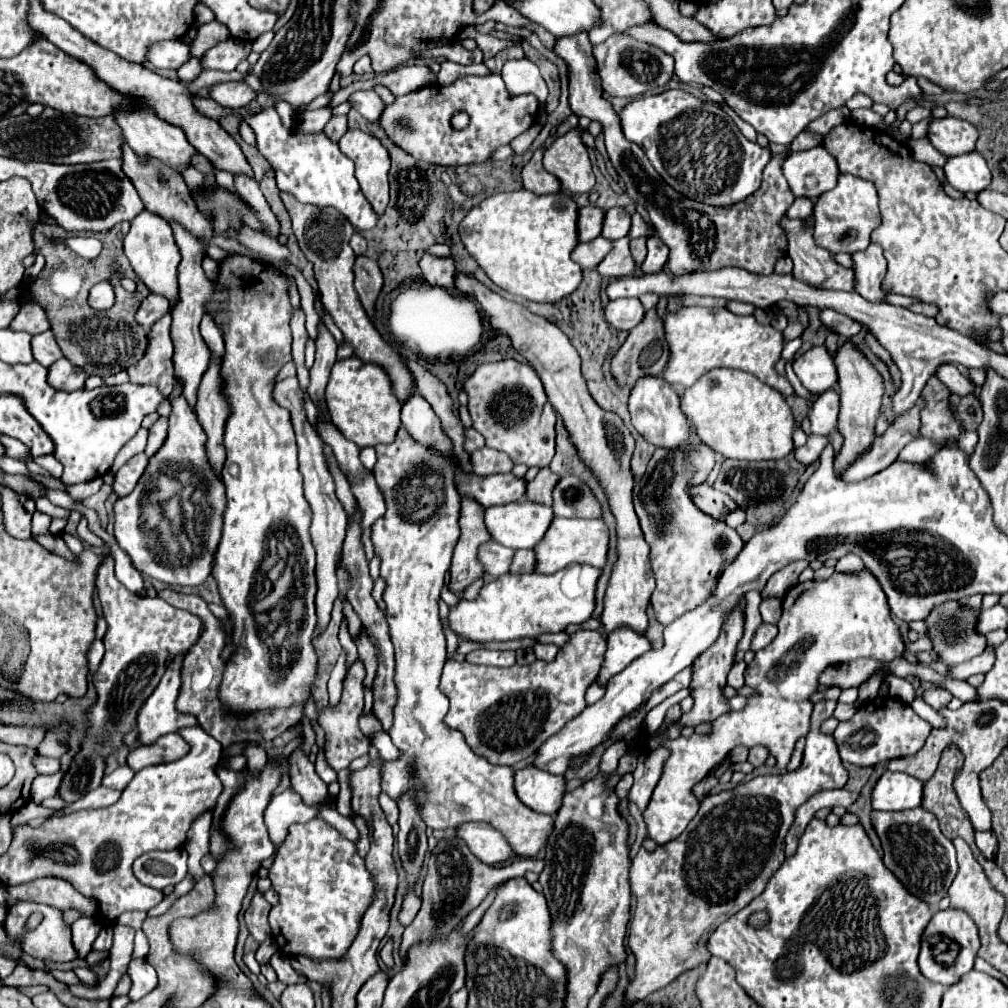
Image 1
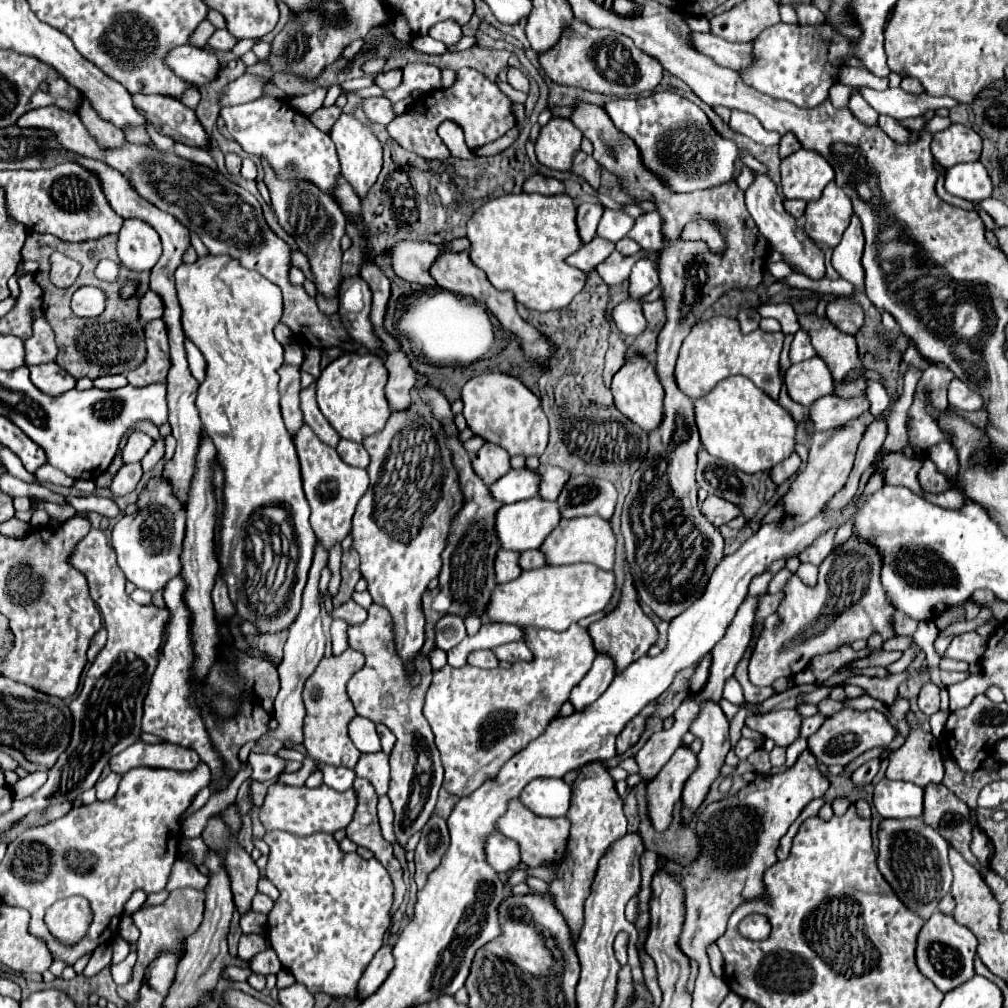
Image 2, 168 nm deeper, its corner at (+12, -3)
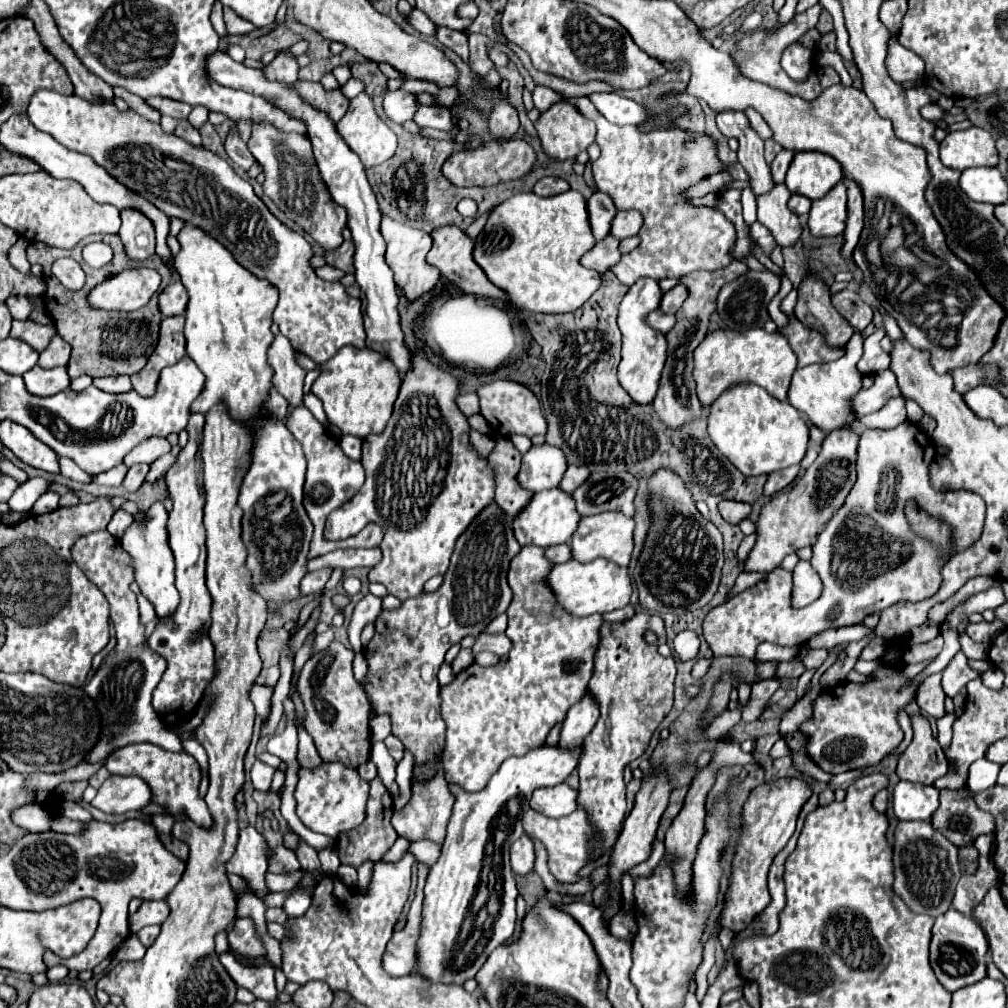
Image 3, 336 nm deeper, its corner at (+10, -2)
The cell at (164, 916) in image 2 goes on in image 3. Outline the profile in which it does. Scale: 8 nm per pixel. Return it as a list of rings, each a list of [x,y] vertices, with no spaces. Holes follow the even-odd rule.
[[[143,901],[141,907],[137,909],[137,913],[129,915],[129,927],[137,931],[147,925],[163,923],[163,919],[167,919],[167,915],[169,915],[169,907],[165,901]]]

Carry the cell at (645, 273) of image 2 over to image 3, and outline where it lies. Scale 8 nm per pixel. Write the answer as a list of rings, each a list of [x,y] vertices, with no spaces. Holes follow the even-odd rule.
[[[639,279],[621,301],[617,325],[623,333],[623,349],[621,349],[621,363],[619,363],[619,383],[625,391],[633,397],[635,403],[651,403],[655,399],[655,391],[659,387],[661,369],[667,359],[667,337],[665,333],[647,325],[647,315],[655,311],[661,303],[663,291],[659,289],[655,279]]]

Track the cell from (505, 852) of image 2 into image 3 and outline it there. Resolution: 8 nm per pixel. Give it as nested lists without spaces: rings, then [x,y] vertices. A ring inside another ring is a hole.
[[[523,835],[511,845],[511,867],[517,875],[527,875],[529,871],[533,871],[533,865],[535,865],[535,849],[531,839]]]

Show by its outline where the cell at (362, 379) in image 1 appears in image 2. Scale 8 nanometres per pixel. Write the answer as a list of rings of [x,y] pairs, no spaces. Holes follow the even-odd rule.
[[[345,352],[333,360],[317,378],[317,404],[341,438],[363,442],[367,436],[381,432],[391,416],[383,394],[385,384],[387,368],[379,356]]]

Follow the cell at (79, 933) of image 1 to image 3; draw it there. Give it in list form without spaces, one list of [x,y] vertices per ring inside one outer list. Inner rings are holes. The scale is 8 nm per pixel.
[[[57,965],[57,967],[51,967],[51,969],[47,969],[47,971],[45,971],[45,975],[47,975],[49,983],[63,981],[63,979],[67,977],[67,973],[69,973],[69,969],[67,969],[67,967],[63,967],[63,965]]]

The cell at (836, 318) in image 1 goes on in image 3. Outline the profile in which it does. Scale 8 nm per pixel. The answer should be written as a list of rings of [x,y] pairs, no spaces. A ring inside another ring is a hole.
[[[843,289],[835,293],[833,305],[843,317],[847,317],[847,321],[855,331],[863,331],[873,319],[873,309],[859,297],[859,293],[851,289]]]

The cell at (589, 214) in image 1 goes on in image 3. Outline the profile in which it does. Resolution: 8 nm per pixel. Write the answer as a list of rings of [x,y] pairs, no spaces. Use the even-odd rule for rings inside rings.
[[[597,191],[587,201],[587,209],[589,209],[589,221],[591,221],[591,229],[593,229],[595,239],[597,241],[605,239],[609,235],[609,231],[611,231],[613,217],[617,213],[617,209],[613,205],[613,199],[607,193]]]

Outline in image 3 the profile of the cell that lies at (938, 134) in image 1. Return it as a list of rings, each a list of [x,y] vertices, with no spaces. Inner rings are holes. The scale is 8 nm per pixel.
[[[971,127],[967,131],[951,131],[941,141],[941,161],[945,167],[957,171],[969,167],[995,167],[999,153],[995,139],[987,131]]]

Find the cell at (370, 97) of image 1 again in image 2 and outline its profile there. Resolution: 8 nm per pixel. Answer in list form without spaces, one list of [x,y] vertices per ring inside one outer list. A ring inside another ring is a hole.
[[[365,98],[361,102],[361,108],[371,122],[379,122],[383,126],[387,126],[389,120],[393,120],[395,116],[391,110],[391,102],[387,98]]]

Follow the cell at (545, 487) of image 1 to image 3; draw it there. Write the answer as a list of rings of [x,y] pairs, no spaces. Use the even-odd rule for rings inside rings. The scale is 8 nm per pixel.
[[[569,465],[563,475],[563,483],[559,487],[567,493],[573,493],[581,483],[585,483],[589,479],[589,473],[591,471],[585,465]]]

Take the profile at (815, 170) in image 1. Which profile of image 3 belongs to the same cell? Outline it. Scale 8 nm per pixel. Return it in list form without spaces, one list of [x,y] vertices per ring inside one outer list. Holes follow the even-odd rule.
[[[801,151],[795,153],[789,165],[785,185],[791,193],[807,195],[815,201],[825,197],[831,191],[831,187],[835,187],[841,179],[843,169],[833,157],[817,151]]]

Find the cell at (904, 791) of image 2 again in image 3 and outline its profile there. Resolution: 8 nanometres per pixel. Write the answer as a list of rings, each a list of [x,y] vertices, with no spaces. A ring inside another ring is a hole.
[[[899,781],[893,791],[893,809],[901,821],[929,821],[939,807],[939,791],[933,785]]]

